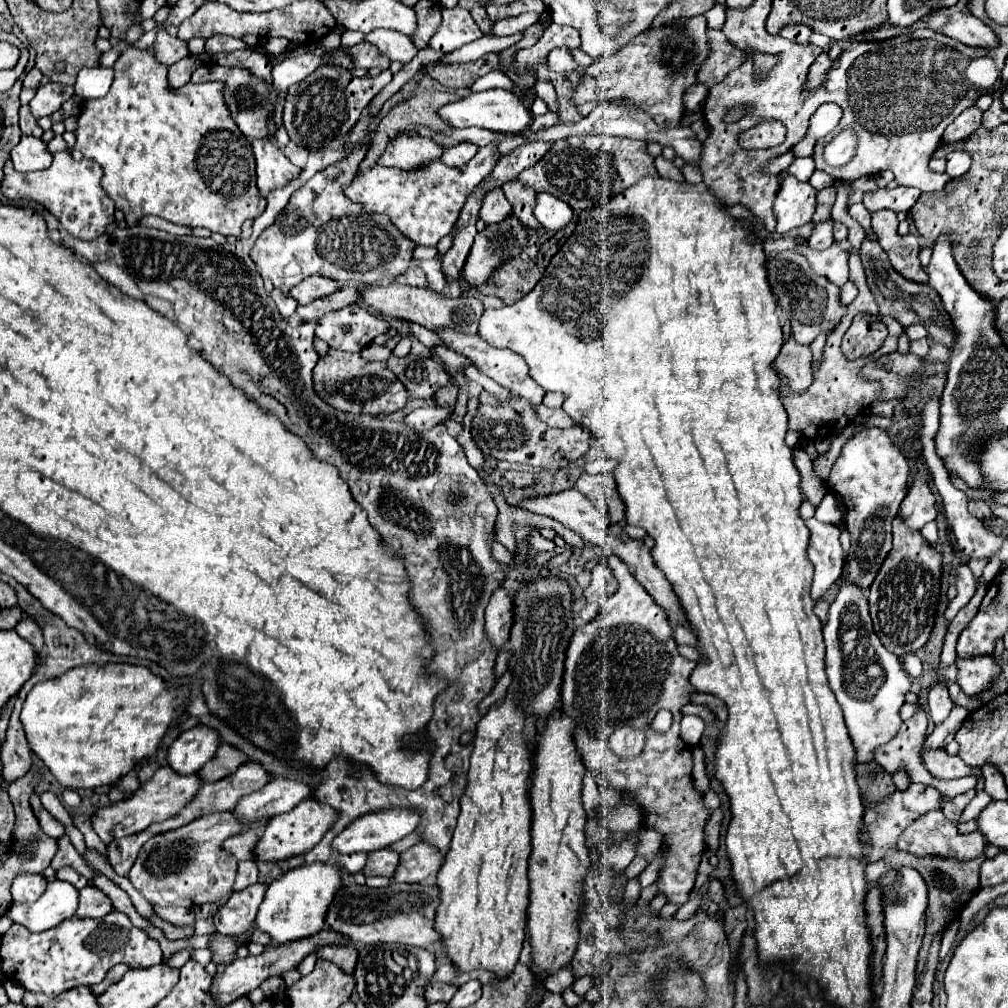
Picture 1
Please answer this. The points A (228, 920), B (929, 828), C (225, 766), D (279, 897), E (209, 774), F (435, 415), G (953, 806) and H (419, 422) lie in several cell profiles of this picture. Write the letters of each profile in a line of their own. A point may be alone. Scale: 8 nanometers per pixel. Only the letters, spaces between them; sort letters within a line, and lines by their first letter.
A
B
C E
D
F H
G

